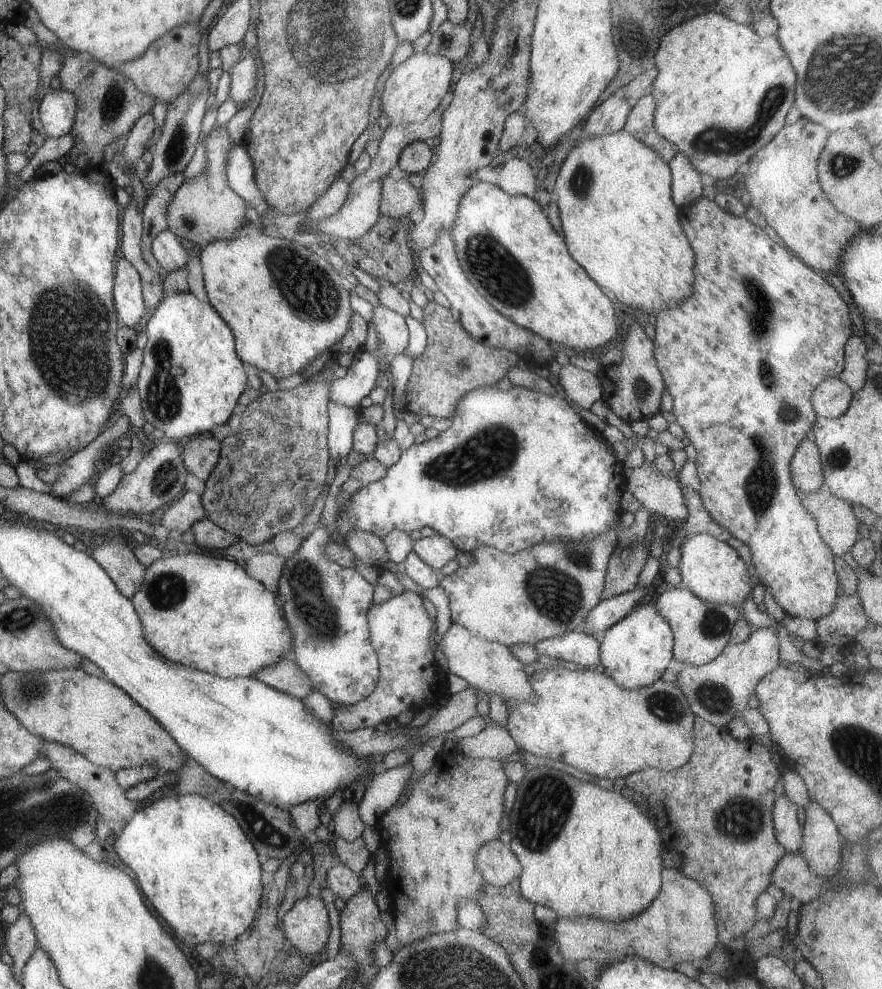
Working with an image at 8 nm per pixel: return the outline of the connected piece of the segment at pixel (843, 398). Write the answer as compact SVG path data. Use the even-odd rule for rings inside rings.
M839 376L823 380L811 394L811 405L818 417L835 419L851 403L854 391Z

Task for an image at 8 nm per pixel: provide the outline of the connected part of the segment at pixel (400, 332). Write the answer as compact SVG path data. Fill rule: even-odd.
M382 305L374 307L373 313L370 324L377 328L380 347L395 355L404 352L409 343L405 317Z

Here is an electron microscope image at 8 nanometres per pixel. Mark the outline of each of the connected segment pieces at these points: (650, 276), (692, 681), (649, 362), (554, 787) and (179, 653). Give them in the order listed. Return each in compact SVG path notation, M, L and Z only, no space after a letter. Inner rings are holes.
M620 129L609 135L580 140L580 146L576 146L564 160L555 183L554 199L559 206L570 256L594 282L614 292L622 304L638 312L648 312L652 319L660 310L680 304L682 298L692 292L695 282L695 252L680 226L680 210L672 198L671 182L669 163L664 162L655 150ZM626 278L638 282L634 284L638 288L632 290L636 296L626 296L626 286L630 286Z
M757 627L741 643L728 643L712 662L703 665L678 665L675 682L688 698L696 717L714 726L726 727L728 722L754 704L756 685L780 666L776 628Z
M632 324L623 345L622 364L601 367L597 373L603 384L602 399L607 402L616 416L628 424L644 420L660 412L660 400L664 394L665 382L654 354L654 343L640 324Z
M541 766L539 768L531 768L528 767L524 778L518 783L518 793L516 794L516 801L514 802L513 808L511 809L511 829L512 833L512 841L509 844L511 846L511 850L514 855L519 858L520 864L522 865L522 874L519 876L518 881L521 886L521 895L529 900L533 905L540 904L540 906L545 906L546 908L552 908L554 912L556 912L558 918L562 917L592 917L594 919L600 919L601 921L613 921L617 923L618 921L625 921L631 919L633 916L639 915L655 898L658 896L658 893L661 889L661 872L663 869L663 840L660 836L659 830L656 828L656 825L638 808L636 803L634 803L629 797L624 797L620 794L620 792L614 792L611 790L607 790L601 787L598 787L588 781L581 781L576 777L573 777L569 773L566 773L562 770L557 770L552 767Z
M170 550L168 557L157 560L156 564L147 567L144 582L130 600L138 616L141 618L145 639L148 641L148 644L152 645L152 648L156 649L156 652L159 652L168 660L210 673L211 675L226 678L255 677L263 668L274 667L276 663L283 659L282 654L286 654L286 652L290 652L293 649L291 626L283 615L282 608L276 604L276 594L266 589L259 580L252 578L246 572L246 569L232 560L215 558L214 556L206 556L206 554L199 553L182 553L177 555L173 550Z

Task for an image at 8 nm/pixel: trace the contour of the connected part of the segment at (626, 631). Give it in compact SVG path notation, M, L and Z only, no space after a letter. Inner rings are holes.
M655 596L638 604L628 616L605 630L601 644L601 664L610 675L625 689L650 686L660 679L664 671L674 665L674 633L670 623L656 610Z

